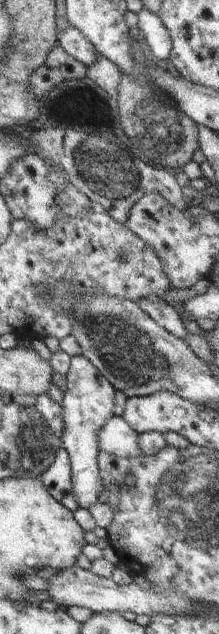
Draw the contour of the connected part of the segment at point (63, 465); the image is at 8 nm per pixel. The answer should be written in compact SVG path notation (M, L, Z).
M60 447L55 451L54 459L48 469L40 473L38 479L52 499L55 499L68 511L73 512L78 505L76 505L76 499L72 497L70 476L69 457L66 451Z

